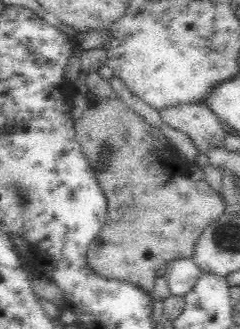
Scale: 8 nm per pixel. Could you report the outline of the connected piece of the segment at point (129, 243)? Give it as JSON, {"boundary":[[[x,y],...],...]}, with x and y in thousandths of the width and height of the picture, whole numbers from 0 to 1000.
{"boundary":[[[383,213],[367,219],[358,234],[358,258],[388,295],[396,313],[388,322],[363,322],[350,331],[338,356],[313,374],[317,429],[342,450],[342,468],[375,492],[375,508],[392,517],[392,532],[413,553],[417,571],[438,587],[446,605],[446,660],[442,678],[425,687],[417,708],[400,717],[388,739],[375,742],[371,766],[363,769],[363,796],[388,818],[392,830],[421,836],[429,845],[508,851],[550,866],[592,875],[600,888],[617,888],[642,903],[642,848],[650,848],[650,824],[667,812],[729,787],[804,787],[808,748],[821,742],[829,720],[842,714],[850,693],[863,693],[888,672],[917,669],[933,647],[933,608],[925,596],[900,587],[854,547],[804,550],[788,538],[783,495],[758,483],[738,447],[692,416],[663,386],[625,380],[592,353],[579,353],[563,337],[525,325],[517,304],[492,298],[471,280],[454,243],[429,240],[408,225],[408,216]]]}

